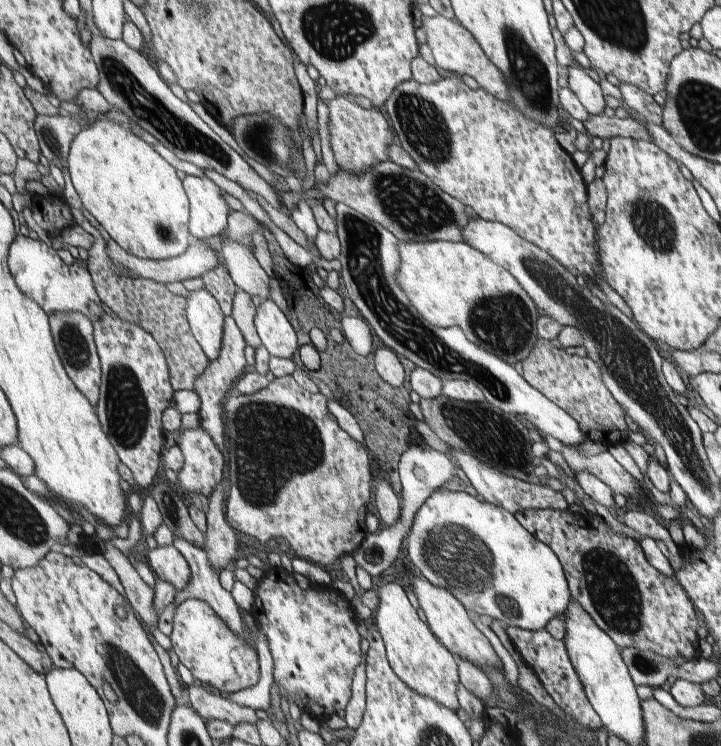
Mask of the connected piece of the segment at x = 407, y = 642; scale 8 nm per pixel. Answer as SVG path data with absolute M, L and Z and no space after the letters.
M391 582L374 588L379 593L380 599L377 611L373 613L374 626L383 637L387 659L396 676L399 676L399 679L412 690L456 713L462 706L457 695L461 680L454 654L444 644L438 642L439 637L434 636L431 628L428 628L429 624L420 620L416 608L408 600L400 584Z

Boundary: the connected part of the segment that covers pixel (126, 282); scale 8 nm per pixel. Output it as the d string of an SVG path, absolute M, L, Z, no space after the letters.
M67 168L61 169L65 186L63 198L69 206L70 212L76 212L76 220L80 220L80 225L86 232L95 238L95 243L88 250L87 268L100 292L103 303L108 305L118 317L123 321L138 325L148 334L154 337L167 359L170 369L170 381L172 388L177 391L192 391L195 387L195 380L202 376L211 364L211 360L206 356L202 347L198 344L192 334L189 320L187 319L187 298L176 295L166 288L166 285L153 281L152 279L133 279L125 275L107 255L106 241L99 230L92 226L83 215L83 202L77 190L73 186L70 173Z

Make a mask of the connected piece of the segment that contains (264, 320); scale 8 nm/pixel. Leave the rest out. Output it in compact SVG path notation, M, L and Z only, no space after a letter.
M266 299L257 308L255 327L261 344L268 349L272 357L292 359L294 352L298 350L296 332L288 319L272 300Z

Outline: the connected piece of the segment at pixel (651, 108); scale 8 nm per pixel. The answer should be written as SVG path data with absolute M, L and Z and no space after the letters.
M622 82L619 87L622 92L622 104L632 112L636 112L644 121L654 123L655 125L663 124L663 107L656 103L652 94L645 89L638 88L632 82Z

